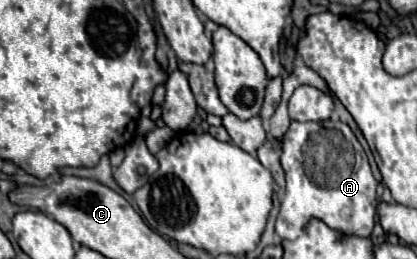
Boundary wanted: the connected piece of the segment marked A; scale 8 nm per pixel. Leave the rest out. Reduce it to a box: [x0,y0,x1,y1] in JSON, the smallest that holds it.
[275,119,377,241]

